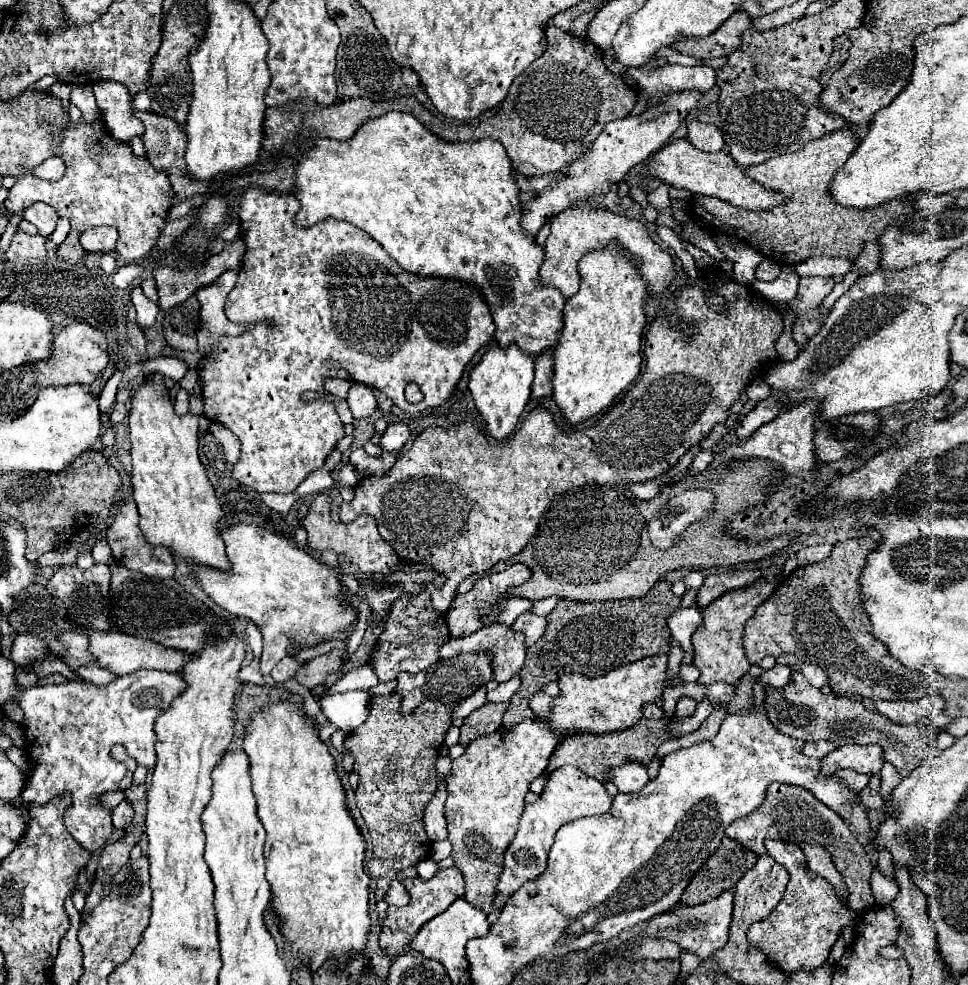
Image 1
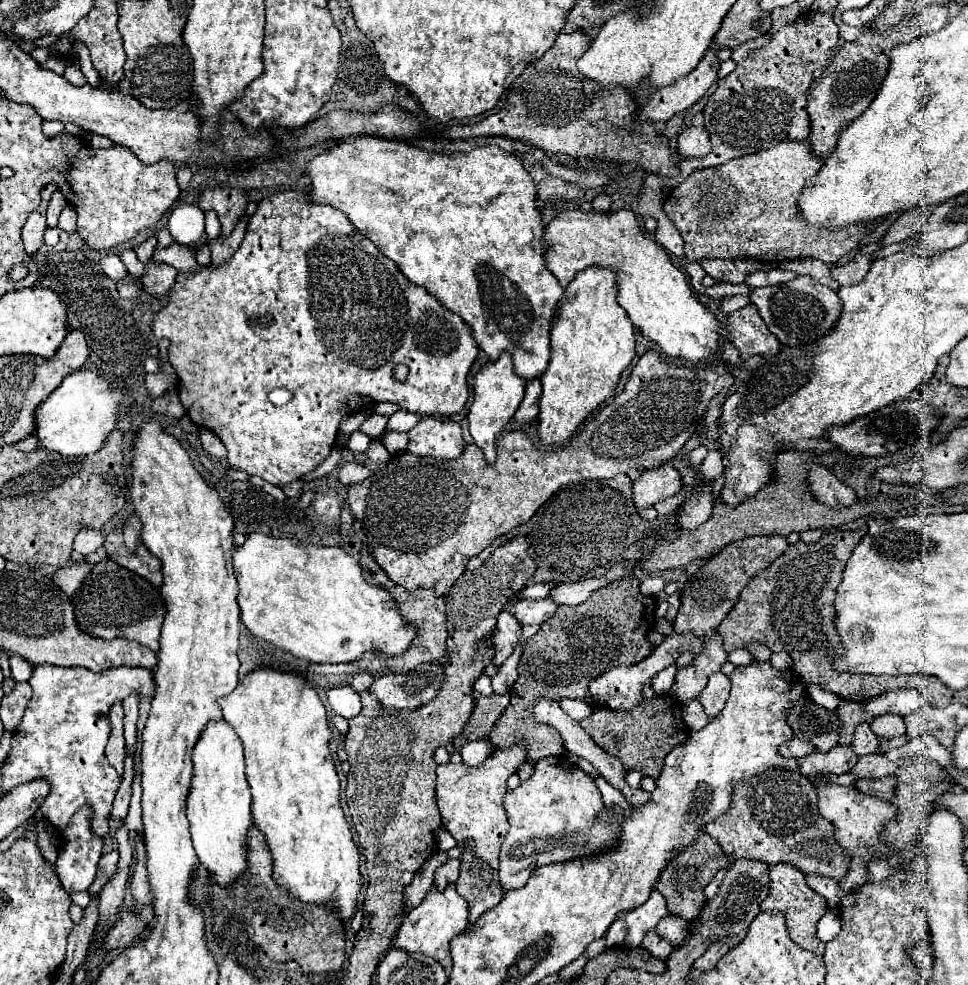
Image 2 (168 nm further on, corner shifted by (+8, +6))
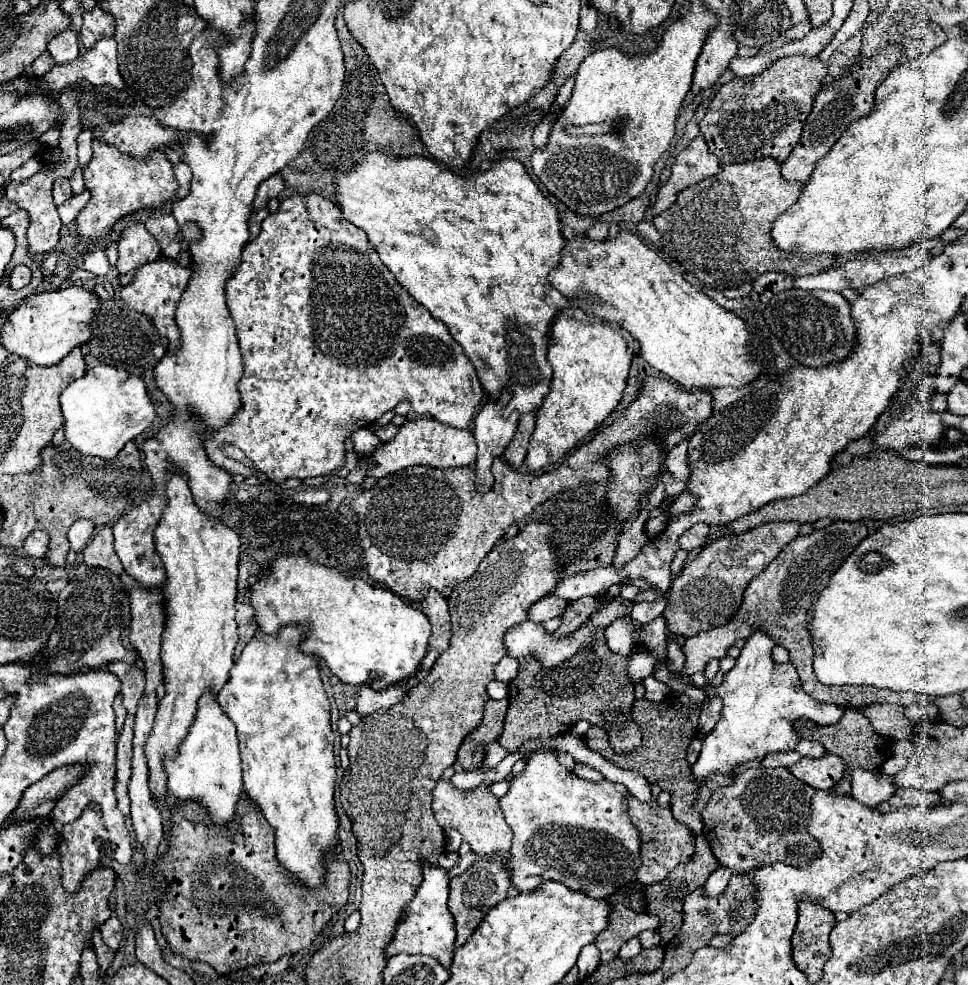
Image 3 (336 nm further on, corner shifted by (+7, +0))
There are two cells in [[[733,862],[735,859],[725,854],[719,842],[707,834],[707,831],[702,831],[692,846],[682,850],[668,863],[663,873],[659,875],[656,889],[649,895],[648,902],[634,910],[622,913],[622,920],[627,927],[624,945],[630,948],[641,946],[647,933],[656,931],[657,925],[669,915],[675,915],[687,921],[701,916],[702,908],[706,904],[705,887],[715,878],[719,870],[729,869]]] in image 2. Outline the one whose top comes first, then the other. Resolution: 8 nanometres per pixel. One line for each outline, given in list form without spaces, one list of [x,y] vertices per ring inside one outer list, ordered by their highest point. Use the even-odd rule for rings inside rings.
[[[702,831],[692,846],[682,850],[676,858],[668,863],[663,873],[659,875],[656,889],[665,897],[667,907],[672,911],[672,915],[689,921],[701,916],[702,908],[706,904],[705,887],[715,878],[719,870],[729,869],[733,862],[735,859],[725,854],[719,842],[707,834],[707,831]]]
[[[654,889],[649,895],[648,902],[622,913],[622,920],[627,927],[624,945],[630,948],[641,946],[647,933],[656,931],[657,925],[669,915],[672,915],[672,911],[667,907],[665,897],[659,890]]]

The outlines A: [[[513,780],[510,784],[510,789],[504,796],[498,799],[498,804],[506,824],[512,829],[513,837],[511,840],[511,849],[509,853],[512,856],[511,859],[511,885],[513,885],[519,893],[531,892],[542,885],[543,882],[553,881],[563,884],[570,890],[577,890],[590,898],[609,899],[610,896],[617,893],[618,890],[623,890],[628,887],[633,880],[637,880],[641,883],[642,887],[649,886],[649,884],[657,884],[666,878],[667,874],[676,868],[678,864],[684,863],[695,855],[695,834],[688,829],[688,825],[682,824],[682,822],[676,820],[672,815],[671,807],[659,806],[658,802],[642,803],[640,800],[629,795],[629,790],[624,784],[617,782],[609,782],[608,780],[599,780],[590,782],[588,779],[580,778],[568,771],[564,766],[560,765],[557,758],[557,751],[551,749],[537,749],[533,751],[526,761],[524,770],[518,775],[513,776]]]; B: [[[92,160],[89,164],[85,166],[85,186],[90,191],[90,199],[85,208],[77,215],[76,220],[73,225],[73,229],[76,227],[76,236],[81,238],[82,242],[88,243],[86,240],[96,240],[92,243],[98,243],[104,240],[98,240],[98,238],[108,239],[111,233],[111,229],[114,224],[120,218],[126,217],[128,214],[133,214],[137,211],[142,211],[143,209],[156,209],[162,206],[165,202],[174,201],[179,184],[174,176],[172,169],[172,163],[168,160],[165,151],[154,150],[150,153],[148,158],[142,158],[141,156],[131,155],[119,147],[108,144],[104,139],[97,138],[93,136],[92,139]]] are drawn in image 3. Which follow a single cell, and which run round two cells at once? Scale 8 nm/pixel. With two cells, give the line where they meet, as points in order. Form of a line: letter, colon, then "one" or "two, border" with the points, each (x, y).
A: two, border (629, 795), (626, 798), (626, 811), (640, 836), (640, 864), (635, 872), (635, 878)
B: one

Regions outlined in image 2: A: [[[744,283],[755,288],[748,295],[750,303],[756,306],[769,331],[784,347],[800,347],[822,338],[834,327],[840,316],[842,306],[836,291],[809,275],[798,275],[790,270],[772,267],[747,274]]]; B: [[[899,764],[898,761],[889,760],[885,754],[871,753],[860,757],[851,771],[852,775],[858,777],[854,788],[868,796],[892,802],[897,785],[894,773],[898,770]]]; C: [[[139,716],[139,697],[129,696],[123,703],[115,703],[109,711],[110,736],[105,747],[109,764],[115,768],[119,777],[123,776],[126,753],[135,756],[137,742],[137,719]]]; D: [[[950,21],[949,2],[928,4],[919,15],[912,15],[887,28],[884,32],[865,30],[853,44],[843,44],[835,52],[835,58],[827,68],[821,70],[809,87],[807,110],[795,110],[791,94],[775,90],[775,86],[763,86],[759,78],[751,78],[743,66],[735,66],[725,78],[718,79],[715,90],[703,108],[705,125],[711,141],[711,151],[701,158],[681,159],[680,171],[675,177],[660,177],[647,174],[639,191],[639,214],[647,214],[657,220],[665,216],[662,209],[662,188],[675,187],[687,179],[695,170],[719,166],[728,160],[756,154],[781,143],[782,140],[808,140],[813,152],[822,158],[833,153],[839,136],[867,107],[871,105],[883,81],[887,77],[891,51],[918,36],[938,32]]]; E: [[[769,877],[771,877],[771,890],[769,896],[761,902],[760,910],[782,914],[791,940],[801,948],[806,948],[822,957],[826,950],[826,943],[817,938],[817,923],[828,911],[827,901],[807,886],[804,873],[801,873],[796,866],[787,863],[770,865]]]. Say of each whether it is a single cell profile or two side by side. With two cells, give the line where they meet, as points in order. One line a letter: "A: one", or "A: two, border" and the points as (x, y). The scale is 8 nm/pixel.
A: two, border (798, 275), (782, 283), (755, 288)
B: two, border (893, 775), (875, 777), (858, 779)
C: two, border (122, 703), (123, 738), (126, 752)
D: two, border (807, 110), (810, 119), (808, 139)
E: one

